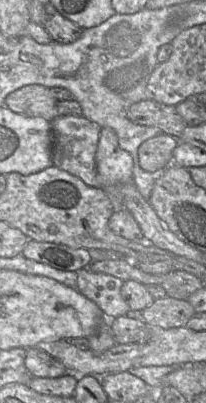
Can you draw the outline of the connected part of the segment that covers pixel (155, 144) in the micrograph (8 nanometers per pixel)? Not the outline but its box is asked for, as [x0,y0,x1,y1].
[138,133,179,174]

